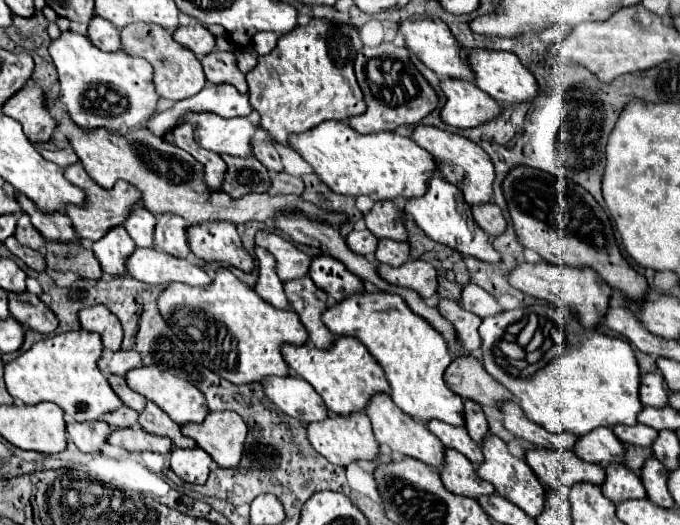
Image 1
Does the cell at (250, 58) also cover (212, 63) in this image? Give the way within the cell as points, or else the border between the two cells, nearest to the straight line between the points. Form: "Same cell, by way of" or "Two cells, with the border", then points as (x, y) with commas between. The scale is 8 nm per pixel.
Two cells, with the border (234, 51), (238, 68), (244, 74), (246, 74)

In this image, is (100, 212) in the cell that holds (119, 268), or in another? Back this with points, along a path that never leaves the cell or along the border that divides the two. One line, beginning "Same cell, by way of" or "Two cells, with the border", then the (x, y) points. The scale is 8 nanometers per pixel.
Two cells, with the border (90, 244), (96, 242), (97, 240), (100, 240), (112, 227), (123, 225)

